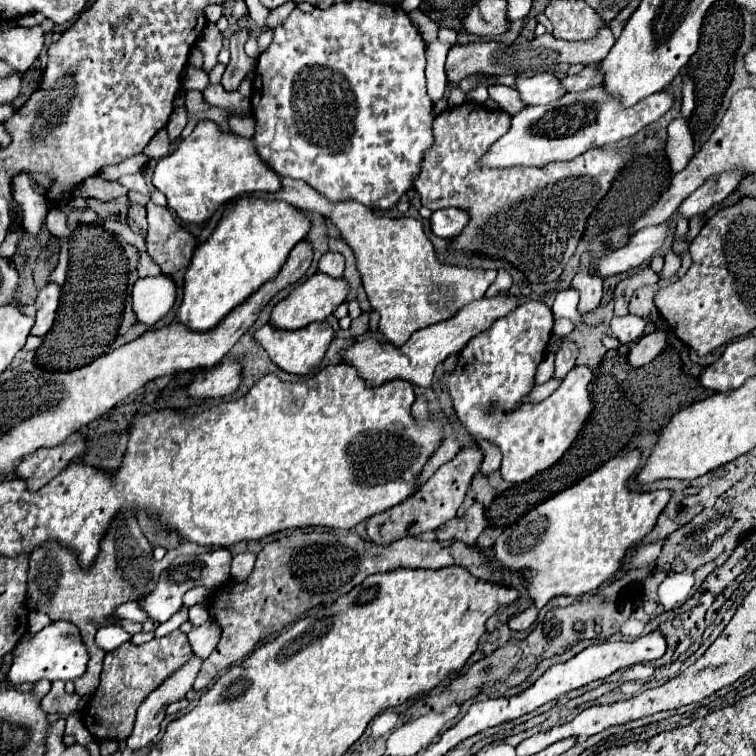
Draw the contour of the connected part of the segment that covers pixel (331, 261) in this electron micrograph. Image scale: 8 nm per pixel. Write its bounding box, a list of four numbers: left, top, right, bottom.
[319,251,345,277]

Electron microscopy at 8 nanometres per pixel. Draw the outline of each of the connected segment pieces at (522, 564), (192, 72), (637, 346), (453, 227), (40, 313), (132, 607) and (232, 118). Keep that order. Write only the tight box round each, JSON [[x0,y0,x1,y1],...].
[[495,447,673,631],[181,65,209,91],[627,331,667,367],[431,209,469,239],[31,283,61,337],[115,603,147,621],[227,115,255,137]]

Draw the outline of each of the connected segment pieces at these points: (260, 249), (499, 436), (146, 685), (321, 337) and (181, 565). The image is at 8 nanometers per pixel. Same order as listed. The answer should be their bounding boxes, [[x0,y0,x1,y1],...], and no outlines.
[[175,199,309,333],[439,303,593,481],[81,629,193,739],[255,321,333,375],[141,547,233,621]]

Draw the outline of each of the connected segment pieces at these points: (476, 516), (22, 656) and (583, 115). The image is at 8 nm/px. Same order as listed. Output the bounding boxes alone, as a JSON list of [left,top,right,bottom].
[[437,503,487,545],[5,621,89,687],[479,87,673,167]]

